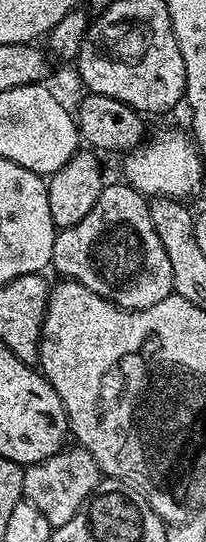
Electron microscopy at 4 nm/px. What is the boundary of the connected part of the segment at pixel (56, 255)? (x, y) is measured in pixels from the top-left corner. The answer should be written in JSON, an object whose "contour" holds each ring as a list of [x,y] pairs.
{"contour":[[[123,180],[112,186],[111,183],[104,185],[101,196],[97,196],[97,204],[89,208],[85,220],[77,220],[77,224],[64,226],[56,233],[51,266],[59,276],[89,288],[89,292],[97,292],[97,296],[117,304],[123,310],[153,308],[153,304],[161,304],[161,300],[173,293],[169,256],[165,256],[165,247],[157,236],[157,228],[153,228],[148,199]]]}

